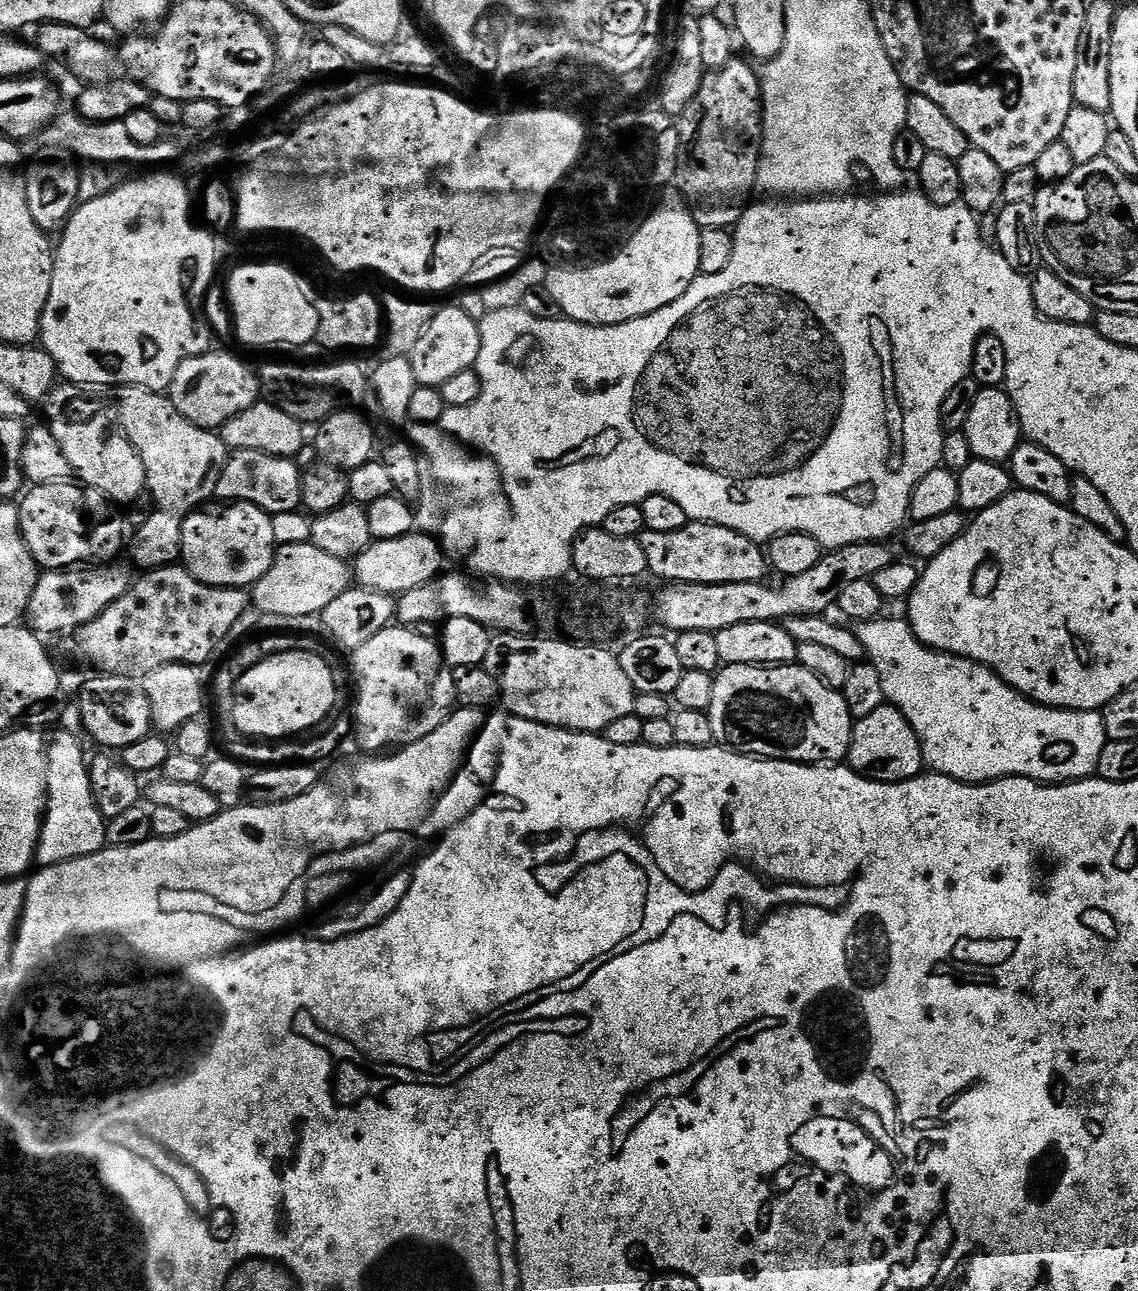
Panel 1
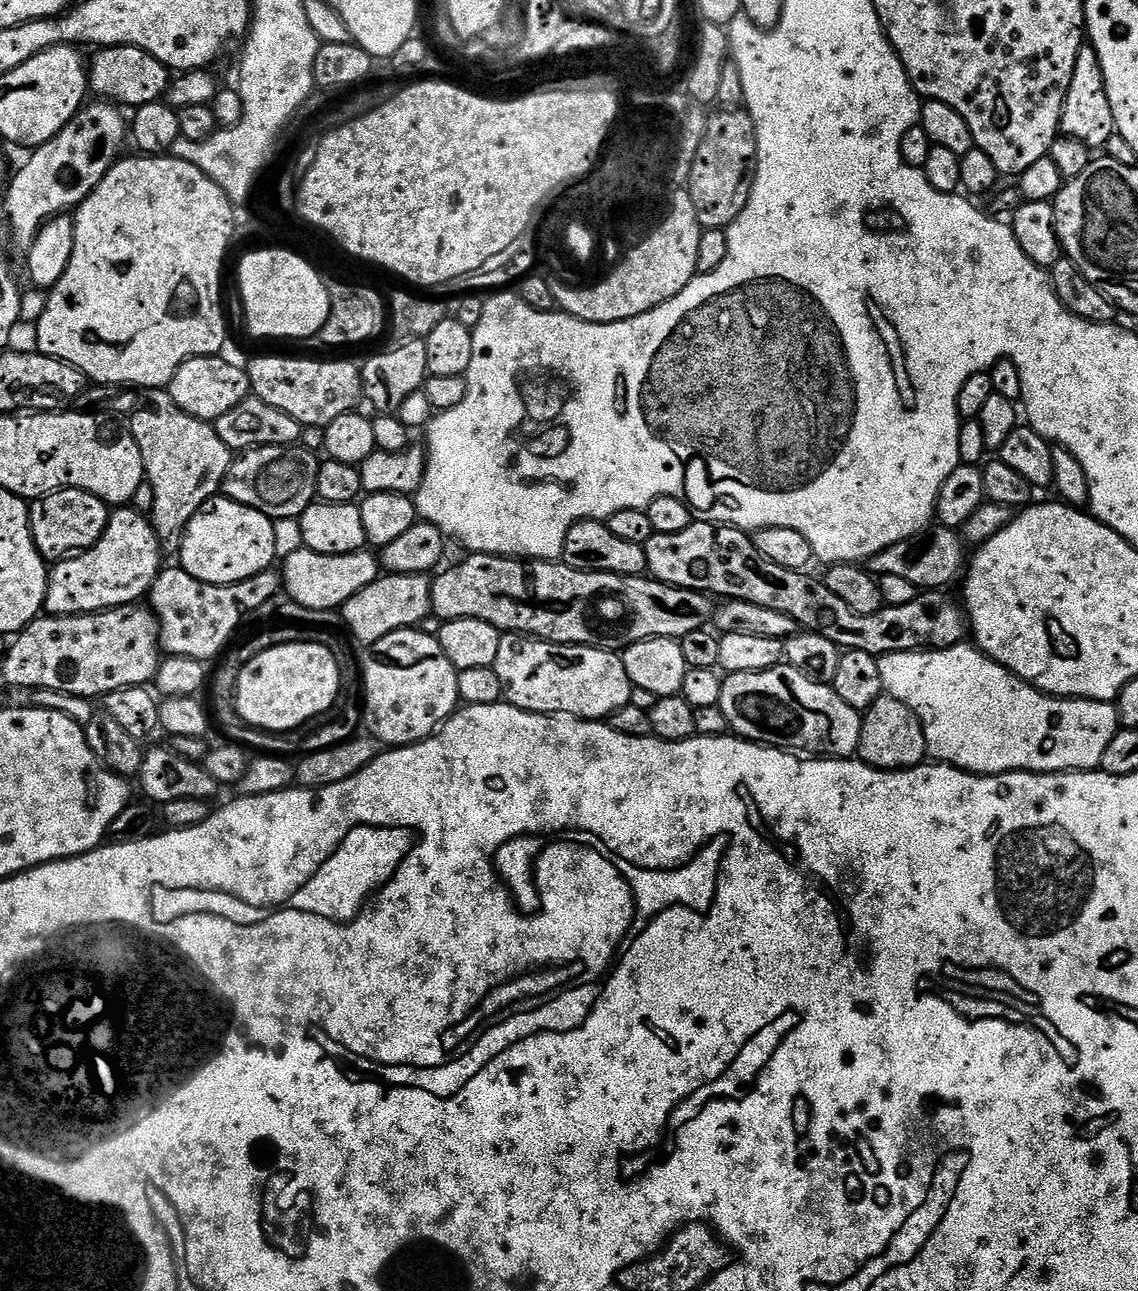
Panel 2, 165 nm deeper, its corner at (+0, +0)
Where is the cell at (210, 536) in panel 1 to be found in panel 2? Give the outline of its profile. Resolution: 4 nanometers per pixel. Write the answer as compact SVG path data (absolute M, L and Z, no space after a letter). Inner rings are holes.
M217 494L190 518L178 553L179 567L185 568L194 578L211 584L242 582L254 574L269 571L275 565L272 563L278 560L274 554L272 522L266 514Z

